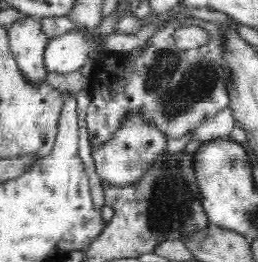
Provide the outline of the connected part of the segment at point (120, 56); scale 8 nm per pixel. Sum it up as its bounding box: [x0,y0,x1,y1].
[86,18,229,148]

